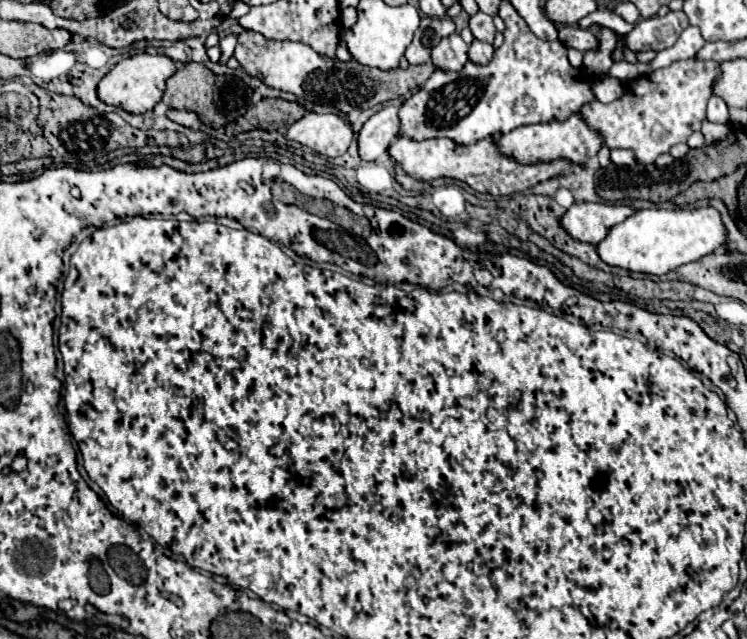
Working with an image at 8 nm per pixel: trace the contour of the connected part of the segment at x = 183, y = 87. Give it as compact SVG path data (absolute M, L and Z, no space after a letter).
M186 63L178 67L176 73L166 81L166 91L162 101L170 109L194 111L204 125L216 129L236 121L242 113L246 113L246 109L250 107L250 97L252 97L252 89L246 87L240 79L226 75L218 77L200 63Z

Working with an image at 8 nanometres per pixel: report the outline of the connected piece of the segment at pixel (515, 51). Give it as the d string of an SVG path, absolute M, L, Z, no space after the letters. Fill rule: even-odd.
M502 1L500 5L500 17L506 23L504 33L504 45L494 51L492 61L484 65L474 65L468 61L460 73L446 73L446 71L434 71L432 77L410 97L400 105L398 119L400 119L400 131L398 135L410 137L414 141L424 141L432 137L446 137L452 139L456 145L472 145L480 139L492 137L496 133L508 133L520 125L532 125L532 123L550 123L550 121L566 121L572 113L580 111L584 103L590 103L594 99L584 75L580 69L570 67L566 57L566 47L560 41L542 41L528 31L528 25L524 19L516 13L516 9Z

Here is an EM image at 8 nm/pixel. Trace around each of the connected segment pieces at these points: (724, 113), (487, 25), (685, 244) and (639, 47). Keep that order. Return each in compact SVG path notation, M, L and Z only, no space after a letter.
M712 95L712 99L708 101L708 121L712 123L726 123L728 121L728 105L724 103L724 99Z
M476 13L474 17L470 17L470 31L478 41L484 43L492 43L496 37L496 27L492 23L492 17L486 13Z
M646 209L636 211L626 221L614 225L608 235L596 245L600 259L612 267L620 267L634 273L664 275L680 265L692 263L716 247L724 245L724 223L716 209Z
M684 11L668 13L666 17L650 17L634 25L634 29L626 35L616 33L616 47L612 51L612 61L624 59L624 49L634 53L638 51L662 51L662 47L672 47L676 43L680 31L688 27Z

